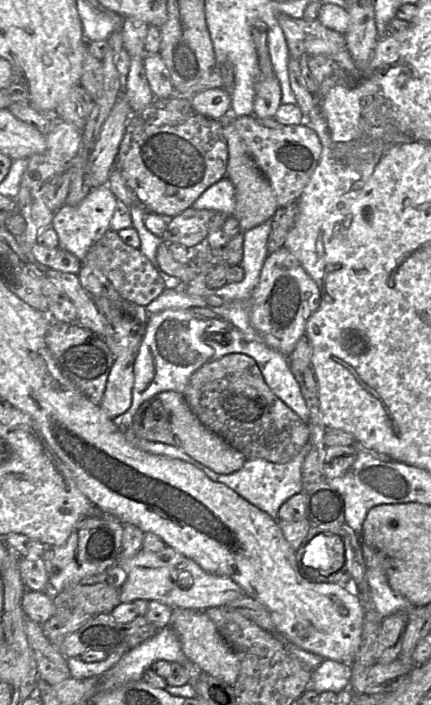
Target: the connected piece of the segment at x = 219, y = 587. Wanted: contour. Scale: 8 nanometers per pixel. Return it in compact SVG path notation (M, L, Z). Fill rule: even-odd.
M165 546L157 552L140 549L132 557L118 557L116 564L127 574L126 581L120 589L120 603L131 603L142 599L159 601L170 608L205 611L210 607L223 607L244 595L242 589L229 577L204 571L192 559L170 546Z

